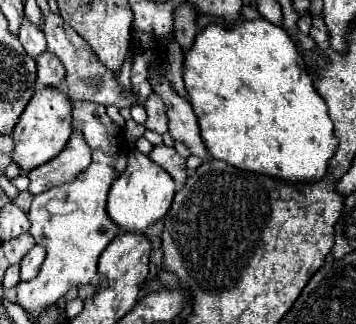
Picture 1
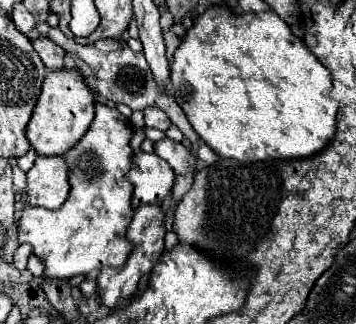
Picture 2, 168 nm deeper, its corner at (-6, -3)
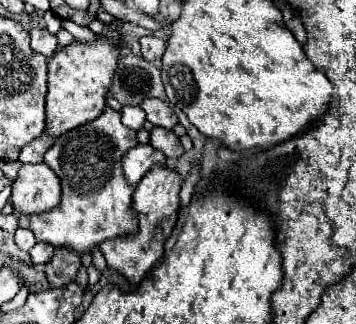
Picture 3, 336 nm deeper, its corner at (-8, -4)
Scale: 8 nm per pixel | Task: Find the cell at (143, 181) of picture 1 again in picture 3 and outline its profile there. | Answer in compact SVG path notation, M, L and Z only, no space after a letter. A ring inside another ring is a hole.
M138 144L132 150L128 150L128 154L124 154L122 158L124 178L130 186L136 186L152 170L154 164L166 164L164 154L160 154L160 150L152 148L150 144Z

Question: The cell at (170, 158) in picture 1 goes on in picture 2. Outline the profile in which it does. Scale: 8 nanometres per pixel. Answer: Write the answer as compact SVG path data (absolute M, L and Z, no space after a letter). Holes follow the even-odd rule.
M168 137L154 143L154 153L160 155L162 159L166 159L168 165L174 169L174 173L178 173L178 175L186 175L186 173L194 171L194 167L196 167L190 151L182 143L176 143Z

